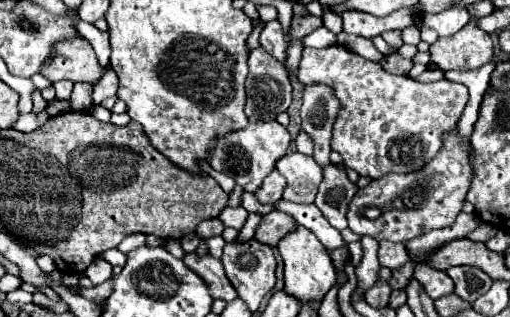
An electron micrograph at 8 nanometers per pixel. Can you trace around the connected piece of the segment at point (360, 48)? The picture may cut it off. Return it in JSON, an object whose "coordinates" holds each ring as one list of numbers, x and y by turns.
{"coordinates":[[341,31,337,35,337,43,343,45,343,47,347,47,347,49,351,49,351,51,355,51,357,55,361,55,361,57,365,57,369,61,381,61,383,59,383,55,375,49,375,45,371,43,371,39,349,35,349,33]]}

